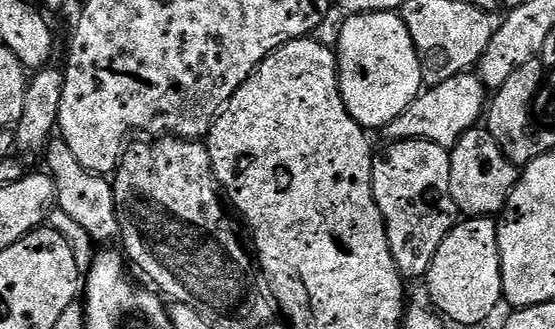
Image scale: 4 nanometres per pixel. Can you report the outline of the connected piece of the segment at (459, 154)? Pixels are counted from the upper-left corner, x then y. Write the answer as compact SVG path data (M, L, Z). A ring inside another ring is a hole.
M488 128L469 129L453 146L451 159L451 195L458 210L469 217L497 215L504 210L509 193L517 186L518 166L508 161L505 153L495 143Z

